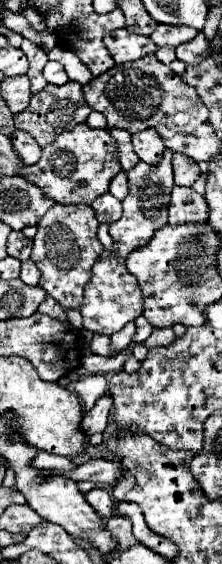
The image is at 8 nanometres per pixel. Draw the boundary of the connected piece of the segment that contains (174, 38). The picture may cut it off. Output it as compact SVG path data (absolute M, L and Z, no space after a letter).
M159 24L157 26L157 32L153 32L153 42L157 46L173 46L177 48L179 44L185 44L189 40L193 40L197 36L197 30L193 28L173 28L169 24Z

